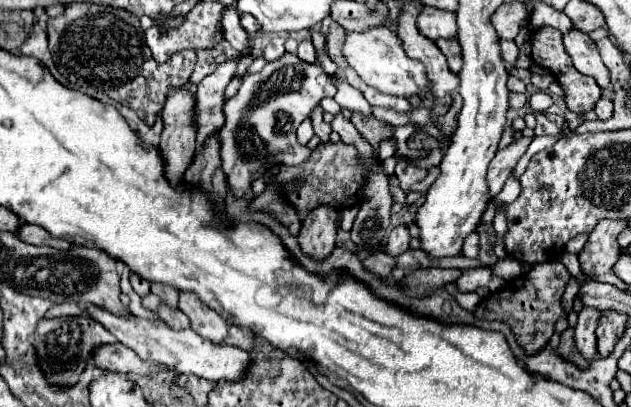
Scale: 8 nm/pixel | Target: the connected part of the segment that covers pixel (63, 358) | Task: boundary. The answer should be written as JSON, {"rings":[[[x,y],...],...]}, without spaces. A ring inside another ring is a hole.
{"rings":[[[57,317],[57,319],[43,319],[35,331],[35,349],[39,353],[39,365],[47,369],[47,377],[51,377],[53,385],[75,385],[79,373],[85,369],[91,345],[103,343],[117,343],[117,339],[95,319],[83,317]]]}

